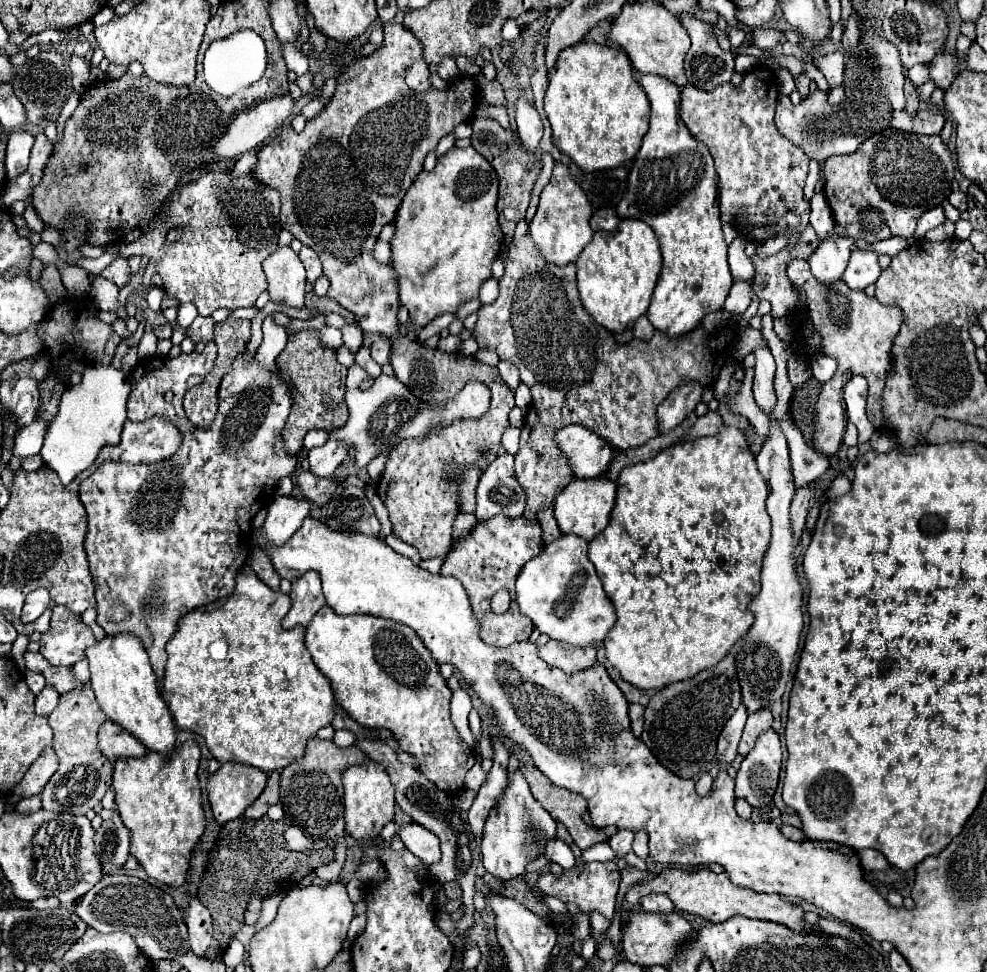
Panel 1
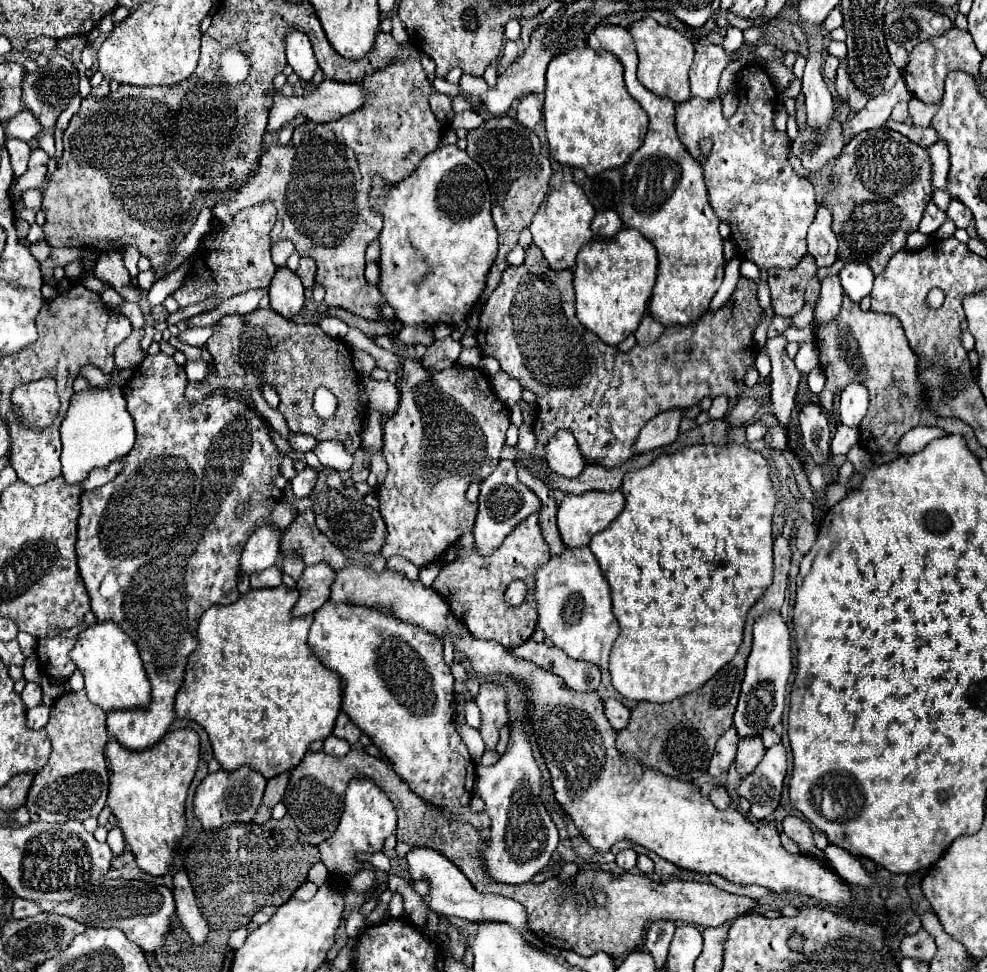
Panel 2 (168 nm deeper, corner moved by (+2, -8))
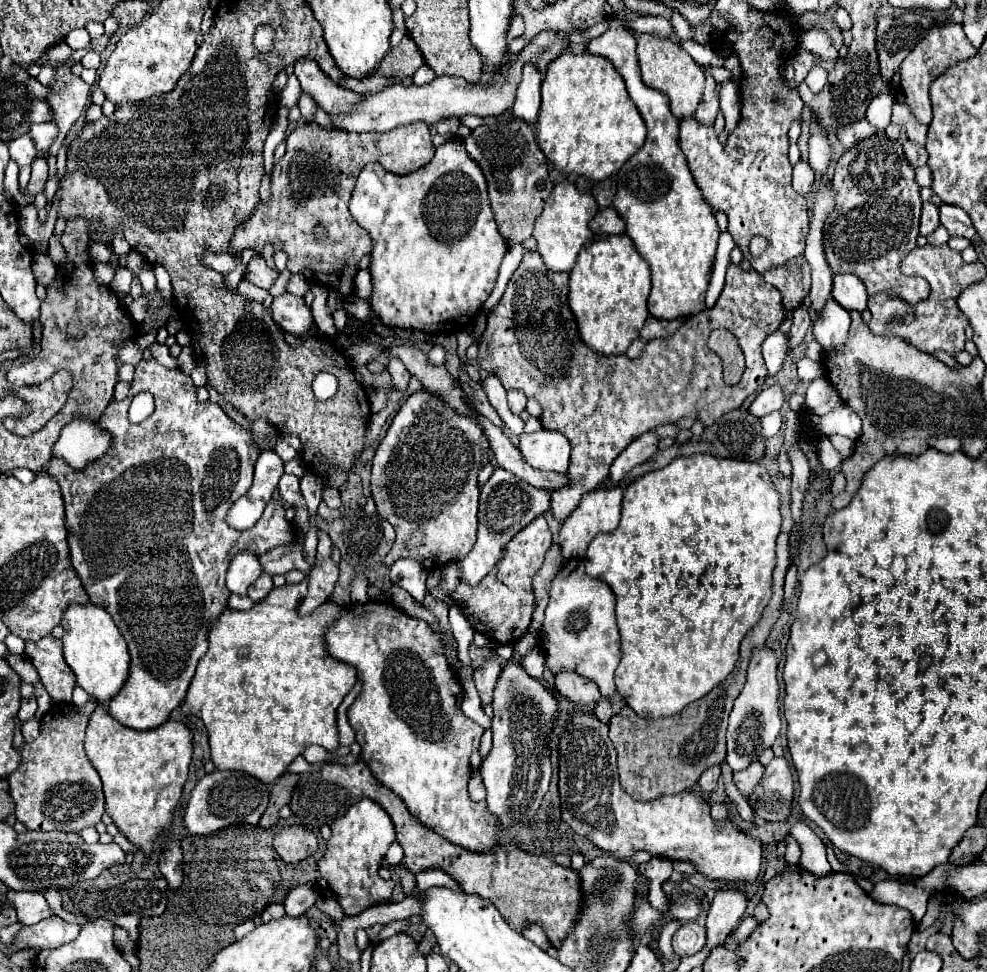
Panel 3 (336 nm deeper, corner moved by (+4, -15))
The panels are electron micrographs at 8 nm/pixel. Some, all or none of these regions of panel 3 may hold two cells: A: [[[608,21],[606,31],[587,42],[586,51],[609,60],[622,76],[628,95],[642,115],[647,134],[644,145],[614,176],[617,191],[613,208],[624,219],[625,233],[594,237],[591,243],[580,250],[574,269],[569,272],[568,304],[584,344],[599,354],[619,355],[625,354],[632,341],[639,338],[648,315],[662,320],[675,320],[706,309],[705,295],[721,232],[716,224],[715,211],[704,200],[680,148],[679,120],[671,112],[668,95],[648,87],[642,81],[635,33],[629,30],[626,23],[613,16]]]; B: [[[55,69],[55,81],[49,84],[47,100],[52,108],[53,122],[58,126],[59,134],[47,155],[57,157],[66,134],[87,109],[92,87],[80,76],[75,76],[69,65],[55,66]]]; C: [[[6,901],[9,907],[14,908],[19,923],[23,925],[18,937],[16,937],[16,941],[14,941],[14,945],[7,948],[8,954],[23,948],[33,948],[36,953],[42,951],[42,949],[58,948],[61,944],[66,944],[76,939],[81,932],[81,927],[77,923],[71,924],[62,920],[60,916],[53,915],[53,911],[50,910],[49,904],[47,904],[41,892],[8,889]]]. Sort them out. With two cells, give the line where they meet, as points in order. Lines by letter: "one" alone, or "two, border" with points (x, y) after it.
A: two, border (625, 232), (637, 253), (649, 266), (650, 291), (646, 302), (649, 314)
B: one
C: two, border (52, 915), (39, 919), (33, 924), (23, 925)

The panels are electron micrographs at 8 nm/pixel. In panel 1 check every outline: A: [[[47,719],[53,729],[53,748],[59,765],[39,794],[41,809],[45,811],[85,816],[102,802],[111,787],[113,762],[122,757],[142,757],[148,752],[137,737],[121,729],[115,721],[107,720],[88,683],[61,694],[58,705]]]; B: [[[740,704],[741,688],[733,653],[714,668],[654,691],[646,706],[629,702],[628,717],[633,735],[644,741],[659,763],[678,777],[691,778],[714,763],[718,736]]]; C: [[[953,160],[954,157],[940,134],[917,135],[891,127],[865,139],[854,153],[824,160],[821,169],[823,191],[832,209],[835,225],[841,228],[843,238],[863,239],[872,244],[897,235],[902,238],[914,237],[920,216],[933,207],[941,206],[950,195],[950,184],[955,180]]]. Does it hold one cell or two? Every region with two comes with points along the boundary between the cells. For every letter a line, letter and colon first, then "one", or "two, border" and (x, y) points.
A: two, border (107, 720), (99, 727), (97, 732), (98, 747), (108, 759), (113, 761)
B: two, border (645, 706), (643, 722), (640, 737)
C: one

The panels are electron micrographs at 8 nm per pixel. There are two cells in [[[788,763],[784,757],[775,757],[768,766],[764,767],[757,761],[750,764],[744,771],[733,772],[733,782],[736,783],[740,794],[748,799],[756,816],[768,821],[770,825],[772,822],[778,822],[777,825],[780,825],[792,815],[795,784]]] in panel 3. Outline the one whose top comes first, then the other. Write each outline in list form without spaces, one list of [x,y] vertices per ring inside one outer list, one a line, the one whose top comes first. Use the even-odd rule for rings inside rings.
[[[784,757],[773,758],[765,766],[757,788],[748,797],[752,811],[770,825],[772,822],[780,825],[792,815],[795,784],[788,763]]]
[[[757,761],[757,763],[750,764],[749,768],[745,768],[744,771],[733,772],[733,782],[736,783],[740,794],[746,799],[757,788],[757,784],[764,775],[764,770],[765,767]]]

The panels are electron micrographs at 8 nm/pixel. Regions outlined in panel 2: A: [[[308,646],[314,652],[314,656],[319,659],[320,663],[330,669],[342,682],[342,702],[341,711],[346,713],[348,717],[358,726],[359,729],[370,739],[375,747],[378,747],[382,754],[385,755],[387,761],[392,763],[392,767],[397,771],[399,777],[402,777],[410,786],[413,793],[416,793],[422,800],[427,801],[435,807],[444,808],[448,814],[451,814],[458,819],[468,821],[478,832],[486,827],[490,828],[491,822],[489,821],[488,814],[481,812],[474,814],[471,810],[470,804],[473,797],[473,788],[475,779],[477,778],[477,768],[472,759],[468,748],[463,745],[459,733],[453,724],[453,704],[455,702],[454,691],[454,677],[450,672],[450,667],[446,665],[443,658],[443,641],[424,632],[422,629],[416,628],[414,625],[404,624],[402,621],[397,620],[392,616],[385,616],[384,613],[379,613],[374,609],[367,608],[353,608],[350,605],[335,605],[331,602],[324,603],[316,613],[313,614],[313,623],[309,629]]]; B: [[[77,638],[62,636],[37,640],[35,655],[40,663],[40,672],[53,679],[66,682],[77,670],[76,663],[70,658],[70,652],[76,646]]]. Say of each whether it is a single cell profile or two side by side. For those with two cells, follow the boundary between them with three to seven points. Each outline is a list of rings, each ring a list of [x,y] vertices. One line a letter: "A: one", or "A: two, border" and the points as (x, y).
A: one
B: one

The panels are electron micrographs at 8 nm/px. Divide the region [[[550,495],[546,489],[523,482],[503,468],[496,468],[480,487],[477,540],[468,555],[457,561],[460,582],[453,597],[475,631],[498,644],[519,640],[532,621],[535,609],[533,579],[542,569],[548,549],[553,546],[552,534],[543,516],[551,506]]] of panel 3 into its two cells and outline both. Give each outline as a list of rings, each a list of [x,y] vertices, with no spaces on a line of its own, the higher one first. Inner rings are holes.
[[[496,468],[487,482],[480,487],[477,540],[465,558],[457,561],[459,581],[470,586],[478,583],[489,574],[509,544],[527,524],[549,510],[551,493],[530,483],[523,482],[503,468]]]
[[[543,515],[527,524],[514,539],[510,540],[498,560],[496,567],[478,583],[470,586],[458,583],[453,597],[456,605],[468,618],[475,631],[498,644],[510,644],[519,640],[528,631],[535,609],[533,579],[542,569],[545,557],[553,546],[552,534]]]

